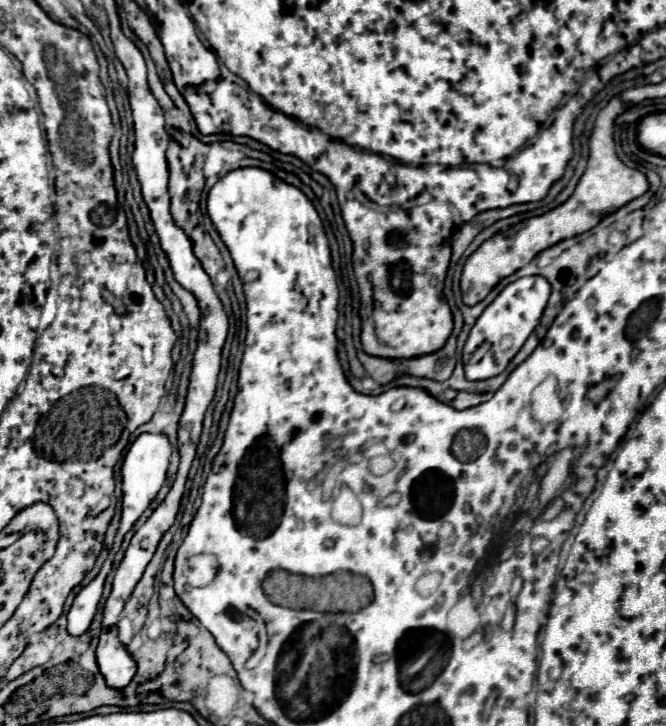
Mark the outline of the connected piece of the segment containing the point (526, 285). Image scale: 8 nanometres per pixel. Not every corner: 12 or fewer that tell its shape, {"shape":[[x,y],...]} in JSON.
{"shape":[[543,276],[507,284],[463,348],[467,380],[501,374],[547,306]]}

